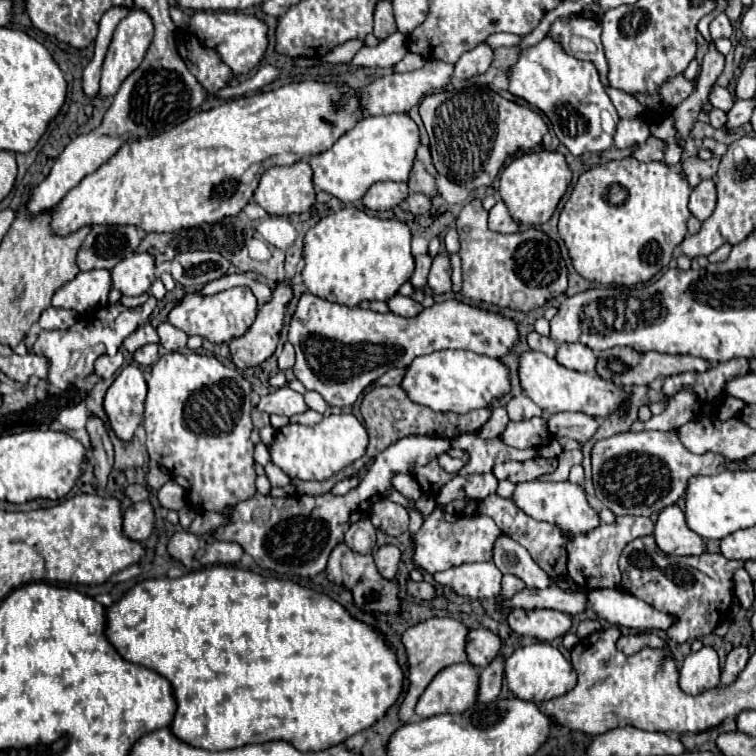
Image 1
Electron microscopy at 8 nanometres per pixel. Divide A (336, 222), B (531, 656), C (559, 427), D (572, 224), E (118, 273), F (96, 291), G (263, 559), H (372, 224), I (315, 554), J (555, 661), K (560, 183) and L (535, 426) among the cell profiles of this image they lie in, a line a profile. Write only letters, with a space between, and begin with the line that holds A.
A H
B J
C
D
E
F
G I
K
L

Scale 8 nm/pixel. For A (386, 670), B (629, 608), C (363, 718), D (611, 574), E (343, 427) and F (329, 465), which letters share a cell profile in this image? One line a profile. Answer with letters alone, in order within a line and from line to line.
A C
B
D
E F

